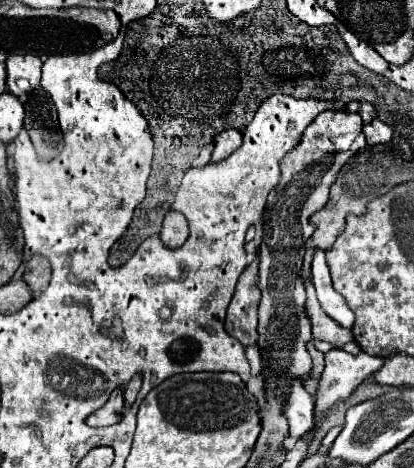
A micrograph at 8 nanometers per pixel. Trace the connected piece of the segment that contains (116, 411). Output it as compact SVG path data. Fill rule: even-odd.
M115 390L109 400L105 402L105 406L97 412L93 412L89 418L87 418L87 424L93 426L93 428L99 428L99 426L111 426L115 422L121 420L123 416L123 390Z

